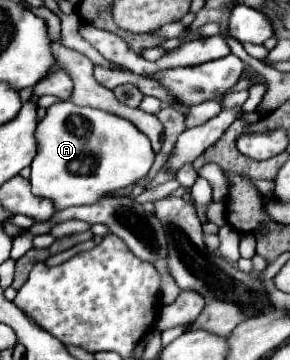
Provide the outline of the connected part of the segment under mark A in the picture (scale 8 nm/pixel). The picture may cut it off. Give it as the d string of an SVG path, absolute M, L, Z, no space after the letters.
M57 101L47 109L45 117L37 125L35 143L37 143L37 153L33 157L31 177L29 177L33 195L53 199L57 209L65 209L71 205L89 205L101 199L101 195L137 183L147 175L155 157L147 135L141 135L141 131L137 131L133 123L125 121L123 117L105 113L101 109L79 107L71 101Z

